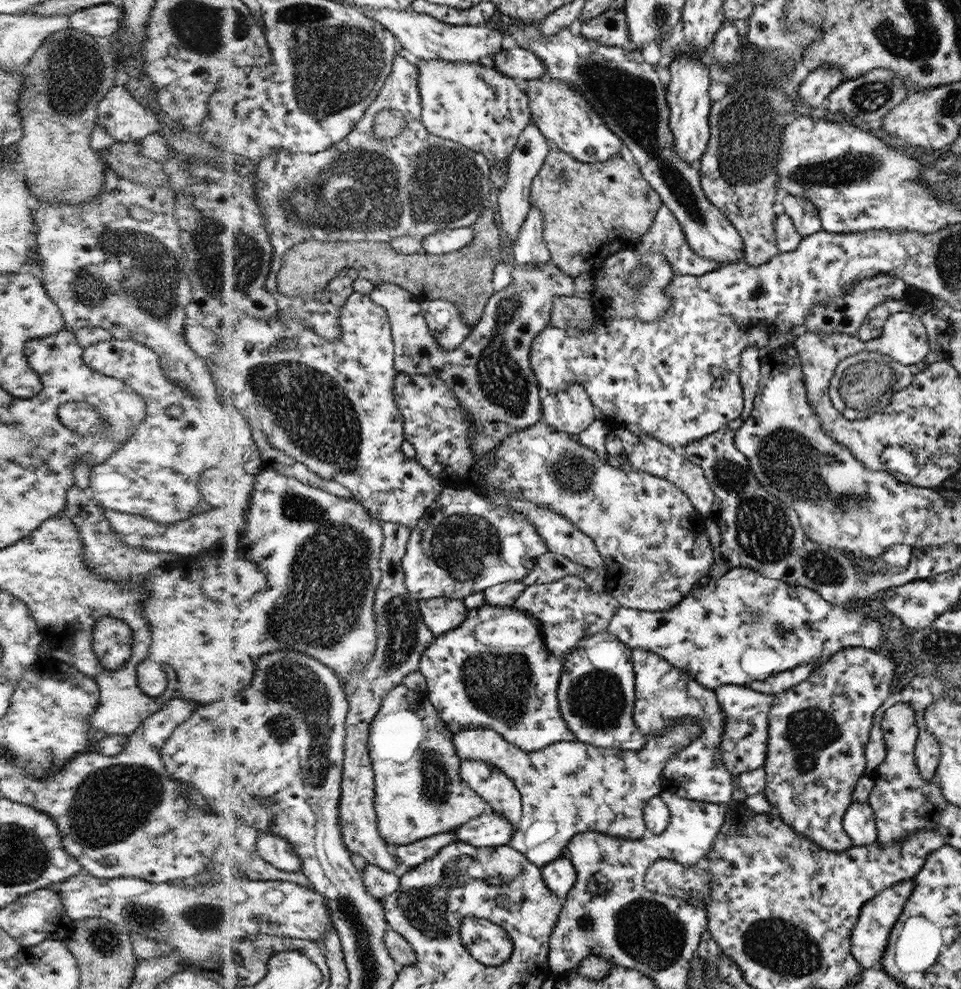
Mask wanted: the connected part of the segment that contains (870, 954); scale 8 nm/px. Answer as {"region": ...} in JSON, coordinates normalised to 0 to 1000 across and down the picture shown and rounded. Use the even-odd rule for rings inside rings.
{"region":[[[949,892],[932,893],[930,896],[916,901],[915,905],[908,908],[898,918],[897,924],[893,926],[894,930],[890,934],[886,949],[886,963],[889,965],[890,970],[898,977],[898,980],[914,980],[919,977],[918,969],[920,967],[920,962],[924,957],[926,941],[930,934],[932,934],[937,924],[939,924],[943,910],[945,910],[949,904]]]}

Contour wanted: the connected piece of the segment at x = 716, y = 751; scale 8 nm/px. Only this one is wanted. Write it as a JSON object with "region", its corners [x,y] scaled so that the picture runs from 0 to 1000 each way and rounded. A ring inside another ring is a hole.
{"region":[[[659,655],[657,656],[658,668],[660,671],[660,678],[662,684],[662,708],[661,708],[661,716],[660,716],[660,729],[661,732],[665,735],[665,737],[673,744],[675,748],[678,748],[681,745],[686,745],[687,743],[695,742],[697,739],[701,738],[702,732],[707,731],[707,728],[710,725],[718,725],[721,729],[724,729],[726,732],[729,732],[732,739],[729,743],[721,748],[718,752],[715,752],[712,756],[704,758],[695,770],[691,774],[691,779],[688,783],[689,786],[689,799],[693,801],[703,802],[704,804],[710,804],[712,807],[723,809],[723,810],[737,810],[741,813],[749,813],[749,812],[760,812],[764,805],[764,785],[762,785],[761,781],[758,781],[758,778],[753,775],[753,771],[750,767],[750,756],[748,752],[751,750],[753,744],[753,738],[755,735],[755,721],[752,719],[751,713],[748,711],[747,705],[744,703],[744,699],[737,698],[732,692],[728,692],[717,679],[708,677],[703,675],[702,672],[697,671],[694,667],[691,667],[687,662],[681,661],[680,659],[674,659],[672,656],[667,655]]]}

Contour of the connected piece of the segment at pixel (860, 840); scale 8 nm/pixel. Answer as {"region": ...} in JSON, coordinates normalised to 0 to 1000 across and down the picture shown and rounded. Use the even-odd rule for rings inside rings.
{"region":[[[888,811],[877,833],[890,856],[905,854],[914,849],[914,833],[909,818],[904,812]]]}

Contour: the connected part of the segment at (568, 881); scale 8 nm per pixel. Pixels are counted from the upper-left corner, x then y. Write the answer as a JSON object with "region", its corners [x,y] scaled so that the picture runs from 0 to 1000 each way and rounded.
{"region":[[[591,863],[564,878],[564,884],[578,906],[586,909],[601,889],[601,880]]]}

